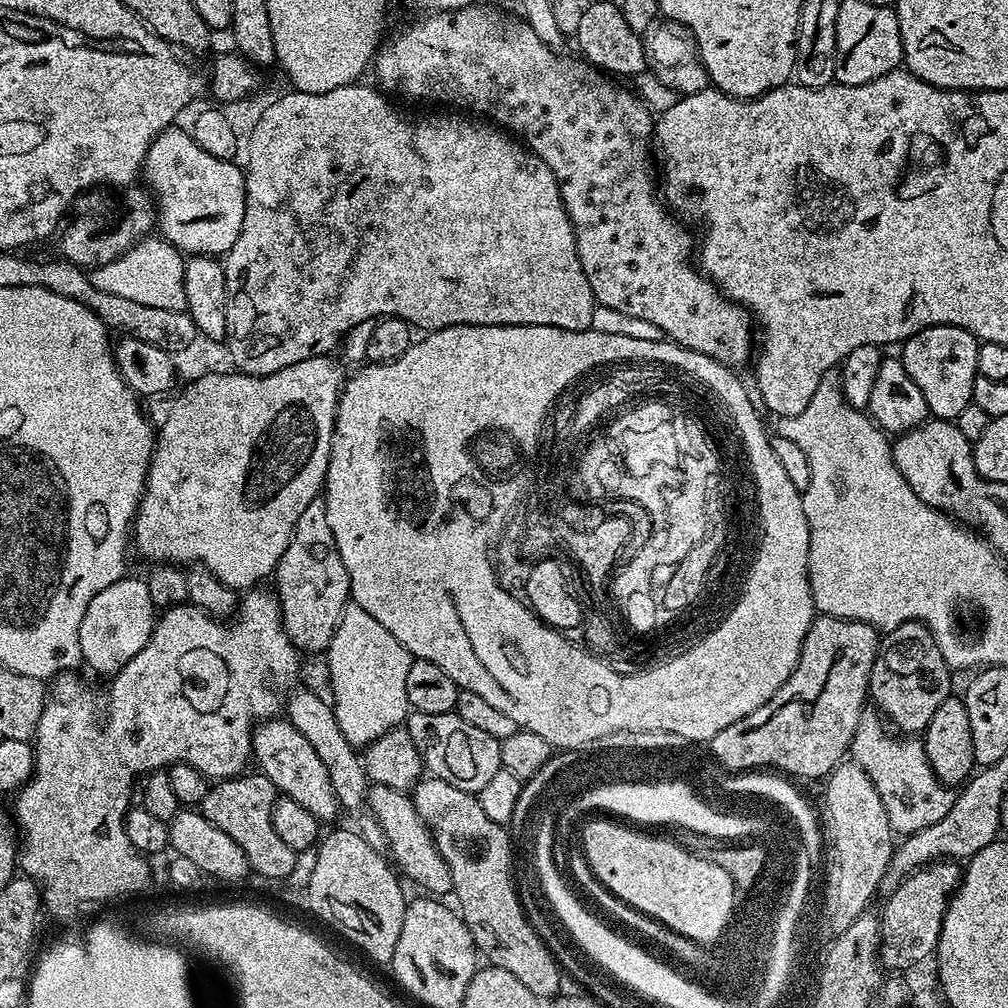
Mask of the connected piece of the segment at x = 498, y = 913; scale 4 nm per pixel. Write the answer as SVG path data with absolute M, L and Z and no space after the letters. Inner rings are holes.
M417 780L411 789L410 799L418 810L418 818L422 818L422 822L432 833L432 841L436 843L438 854L442 854L450 870L452 892L457 900L455 903L465 924L468 925L479 955L483 959L485 956L488 959L485 961L491 967L510 970L510 974L514 974L514 978L518 978L518 982L522 982L522 986L526 986L530 994L541 998L555 997L561 991L562 969L532 929L531 922L525 916L522 896L516 893L516 888L512 885L512 844L508 841L509 829L498 822L490 822L486 810L482 810L479 799L473 793L458 790L458 786L450 786L450 782L445 780Z

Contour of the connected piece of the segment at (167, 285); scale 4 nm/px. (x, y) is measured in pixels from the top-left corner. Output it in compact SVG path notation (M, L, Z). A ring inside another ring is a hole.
M163 238L140 240L126 254L106 262L91 273L92 284L98 290L130 298L130 302L142 302L146 306L162 306L162 310L185 310L186 286L184 285L185 257L179 248L173 248Z

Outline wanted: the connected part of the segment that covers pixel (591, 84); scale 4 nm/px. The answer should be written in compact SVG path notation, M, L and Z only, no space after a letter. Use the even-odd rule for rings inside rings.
M473 6L460 8L456 12L434 12L420 19L424 20L416 20L413 24L406 25L397 36L392 36L389 40L387 37L379 45L374 57L374 72L376 68L377 80L375 83L388 94L392 94L392 91L397 88L402 95L409 96L412 100L433 100L436 104L449 104L452 107L449 109L452 110L467 110L469 113L479 114L491 121L493 125L507 130L513 137L519 138L529 152L540 156L542 162L546 162L546 166L550 166L560 187L564 209L576 235L576 253L582 262L582 270L590 282L590 290L601 309L609 308L610 311L617 312L620 316L633 316L634 319L641 320L642 323L649 324L652 328L657 328L660 331L657 333L663 334L672 343L680 344L698 354L706 354L723 364L737 366L736 364L744 364L747 360L749 363L748 347L752 344L751 328L754 328L754 324L750 319L748 309L728 299L704 275L703 271L698 270L694 263L694 236L692 240L691 234L683 228L685 225L675 215L670 214L669 209L658 199L658 180L657 177L656 180L652 177L652 160L648 157L648 140L650 144L654 136L654 113L636 95L635 91L631 87L623 88L620 85L623 83L617 82L611 75L601 72L600 69L593 68L583 59L563 60L556 53L559 51L553 45L544 44L542 38L538 38L538 34L534 34L534 30L530 30L530 26L525 24L523 19L511 20L510 17L503 16L502 13L495 12L492 8Z

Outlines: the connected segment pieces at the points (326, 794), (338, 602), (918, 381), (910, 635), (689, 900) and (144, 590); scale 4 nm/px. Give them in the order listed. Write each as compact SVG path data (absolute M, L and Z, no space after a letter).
M273 718L256 725L252 730L252 756L260 763L259 771L270 782L274 782L277 793L298 802L302 810L310 810L314 818L321 822L332 820L338 813L338 801L334 786L330 782L328 767L318 758L314 746L294 730L286 718Z
M318 498L302 510L298 522L292 531L290 542L282 554L274 573L274 591L280 602L280 624L290 638L290 642L301 653L320 652L327 649L334 638L335 628L339 626L343 610L350 600L350 578L346 574L346 566L342 566L342 558L336 549L334 534L330 534L330 521L326 519L326 506L323 499Z
M939 324L903 341L903 348L906 374L910 374L910 378L914 378L914 386L922 390L922 398L926 398L929 413L935 419L954 422L958 414L962 414L962 410L972 403L980 349L976 336L953 324Z
M911 620L894 630L883 633L880 651L868 675L868 694L871 703L877 704L875 707L879 715L893 729L904 734L920 734L930 722L930 718L934 718L934 710L938 710L938 706L942 706L942 702L946 702L946 698L953 695L951 675L953 676L953 673L942 658L942 650L938 650L938 642L932 631L919 620Z
M592 824L587 831L587 847L588 855L591 857L591 865L595 866L600 876L607 880L608 884L615 888L616 892L624 896L624 899L632 900L633 904L640 904L640 908L648 908L648 912L656 912L656 916L664 916L664 920L668 920L668 924L676 924L676 928L680 928L680 932L688 932L688 938L695 940L697 945L702 940L708 940L716 936L720 932L720 927L724 924L724 918L728 914L729 904L732 900L733 887L730 884L729 875L725 875L722 866L718 866L713 860L705 858L703 855L697 854L695 851L689 851L684 848L675 839L659 840L656 836L647 836L644 832L635 832L635 827L628 824L620 825L620 827L612 827L611 824Z
M122 576L101 593L96 594L86 606L78 630L80 657L98 674L105 678L116 675L130 659L138 654L153 634L158 614L152 603L149 583L138 578Z

